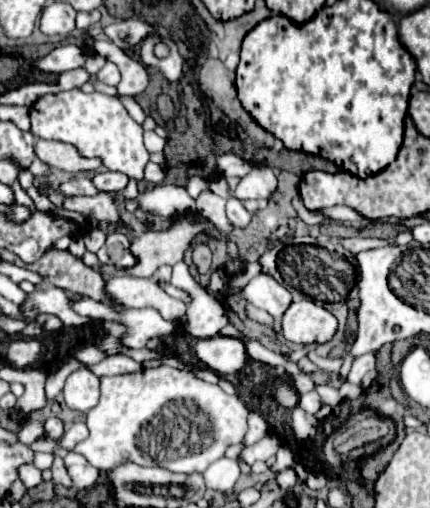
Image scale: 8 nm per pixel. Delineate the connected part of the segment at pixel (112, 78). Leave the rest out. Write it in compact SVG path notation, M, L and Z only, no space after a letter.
M106 62L106 66L104 66L96 76L98 76L100 82L112 84L112 86L116 86L116 84L120 82L120 70L118 70L118 66L114 66L112 62Z

